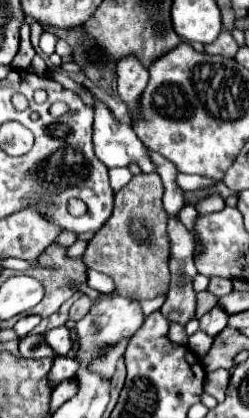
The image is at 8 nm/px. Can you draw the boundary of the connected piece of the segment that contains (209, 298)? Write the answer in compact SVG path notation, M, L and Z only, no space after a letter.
M198 292L198 310L196 310L196 318L204 316L208 310L212 310L218 304L218 298L214 294L206 292Z

